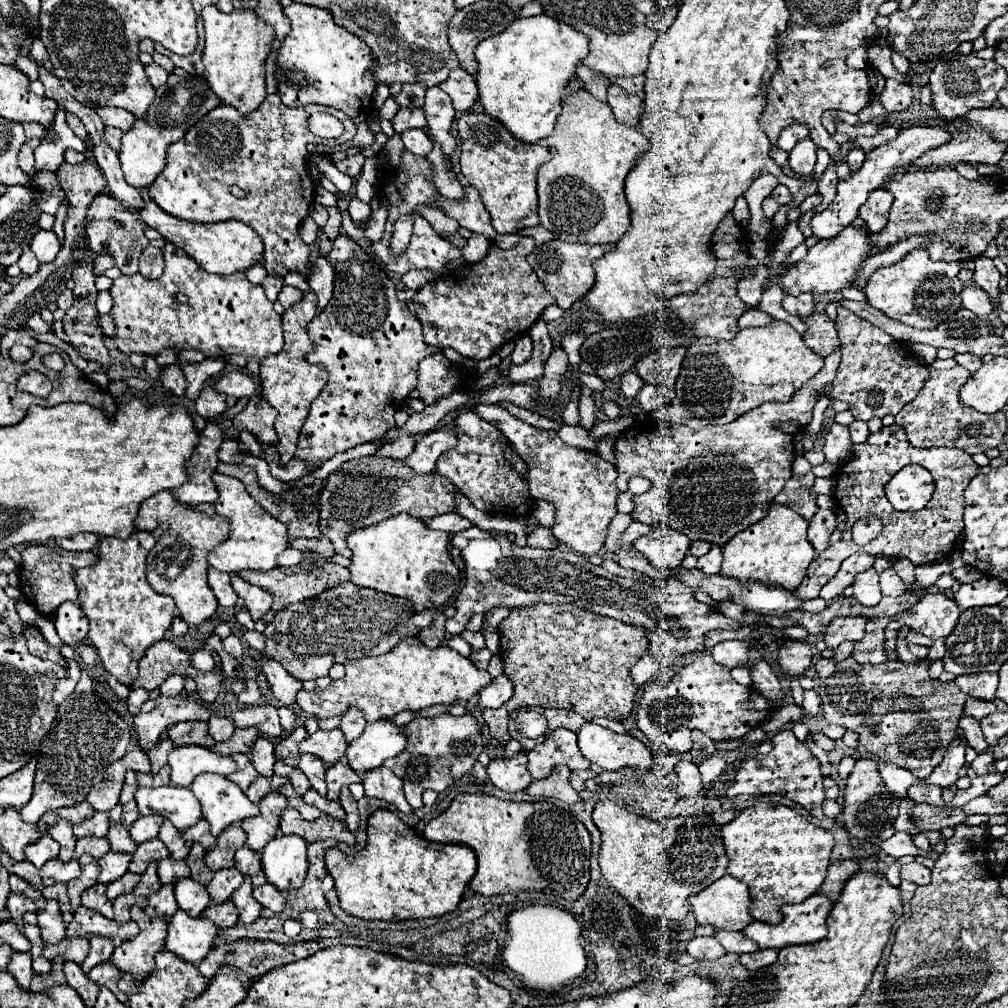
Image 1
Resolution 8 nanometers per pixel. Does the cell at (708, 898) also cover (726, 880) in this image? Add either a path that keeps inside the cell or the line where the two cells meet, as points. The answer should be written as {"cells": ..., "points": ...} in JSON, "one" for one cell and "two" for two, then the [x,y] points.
{"cells":"one","points":[[714,888]]}

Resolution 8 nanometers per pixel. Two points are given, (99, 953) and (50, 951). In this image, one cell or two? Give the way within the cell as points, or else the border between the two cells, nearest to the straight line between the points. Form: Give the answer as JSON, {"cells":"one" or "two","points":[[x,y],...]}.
{"cells":"two","points":[[81,964],[83,963],[85,957],[87,957],[90,951],[90,936]]}

